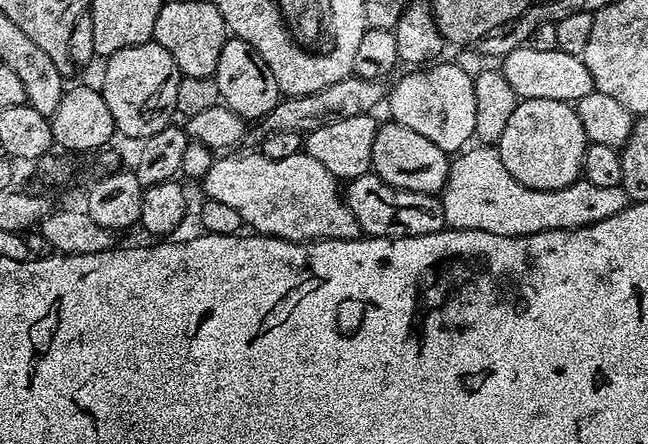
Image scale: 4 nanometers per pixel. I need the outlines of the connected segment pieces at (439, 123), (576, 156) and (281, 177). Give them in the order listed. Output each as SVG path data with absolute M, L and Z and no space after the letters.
M433 62L427 66L417 67L415 70L405 71L408 73L387 93L386 108L388 104L389 110L392 111L391 119L395 123L415 130L417 134L422 134L422 138L434 142L434 146L438 146L444 152L456 154L469 143L467 140L471 141L476 134L474 130L474 76L471 71L468 73L466 69L459 68L456 64L444 63Z
M520 100L499 142L502 166L522 186L534 190L558 190L581 179L582 158L590 141L575 107L567 100Z
M252 150L252 153L249 156L232 156L236 154L224 154L219 158L213 159L210 170L204 175L202 179L202 186L205 190L207 199L217 200L222 202L225 206L231 206L233 210L238 210L241 221L245 225L248 224L253 233L259 234L261 236L277 236L283 240L294 240L297 242L307 242L310 240L355 240L361 235L360 228L356 225L356 219L354 214L348 209L347 203L342 199L342 188L338 183L335 176L330 174L330 170L326 170L326 166L322 166L322 162L318 162L318 158L310 158L307 152L301 150L294 153L290 158L268 158L262 155L259 150Z

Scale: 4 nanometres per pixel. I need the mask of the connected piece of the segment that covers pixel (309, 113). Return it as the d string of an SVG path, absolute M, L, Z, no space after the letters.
M350 75L346 78L342 78L342 82L334 82L334 86L326 86L326 90L318 90L314 94L302 94L301 96L284 96L283 99L281 99L280 104L278 106L274 106L274 110L270 110L270 114L266 114L263 120L259 121L258 126L252 126L247 129L247 143L252 143L252 146L259 145L260 141L272 132L299 132L301 134L307 134L309 132L313 132L314 130L318 130L322 126L326 126L330 122L338 122L342 118L350 118L351 116L367 116L369 114L375 113L375 108L378 107L379 104L381 107L382 101L385 99L386 96L386 88L383 88L384 86L385 85L378 80L367 80L366 78L362 78L361 76Z

